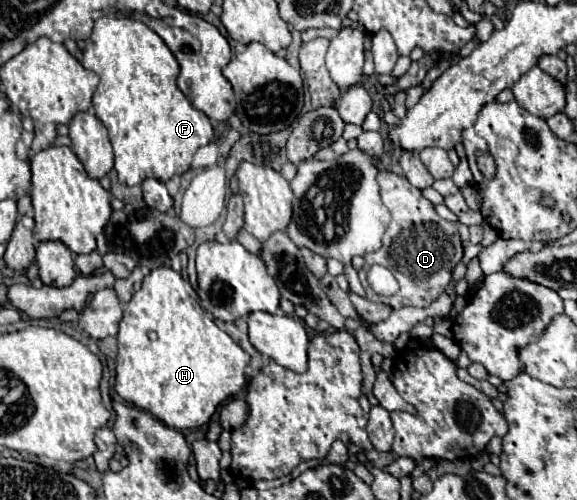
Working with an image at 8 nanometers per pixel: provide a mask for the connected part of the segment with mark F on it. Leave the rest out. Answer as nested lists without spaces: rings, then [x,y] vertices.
[[[130,17],[96,19],[94,31],[86,39],[82,65],[100,77],[92,105],[110,133],[122,185],[140,185],[148,177],[166,183],[172,175],[186,173],[194,151],[212,141],[210,119],[192,107],[176,85],[180,73],[176,57],[144,23]]]

